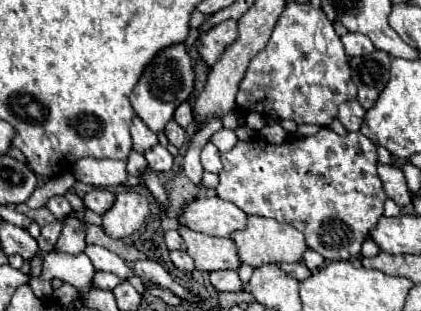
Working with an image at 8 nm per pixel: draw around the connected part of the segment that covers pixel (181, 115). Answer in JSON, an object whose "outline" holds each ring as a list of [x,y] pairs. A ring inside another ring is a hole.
{"outline":[[[185,101],[185,103],[181,103],[177,109],[175,109],[175,117],[173,117],[181,127],[189,127],[191,123],[193,123],[193,109],[191,109],[191,105],[189,105],[189,101]]]}

